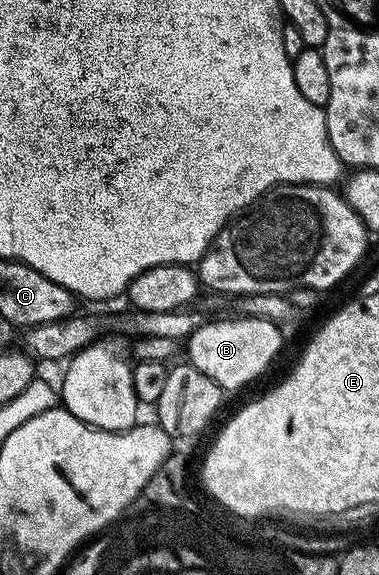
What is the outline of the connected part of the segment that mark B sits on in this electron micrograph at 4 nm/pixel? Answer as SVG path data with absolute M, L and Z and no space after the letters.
M241 316L237 320L210 319L199 330L189 335L188 363L195 366L207 378L211 378L222 390L241 388L261 376L269 368L269 363L281 352L281 332L278 325L254 316Z

